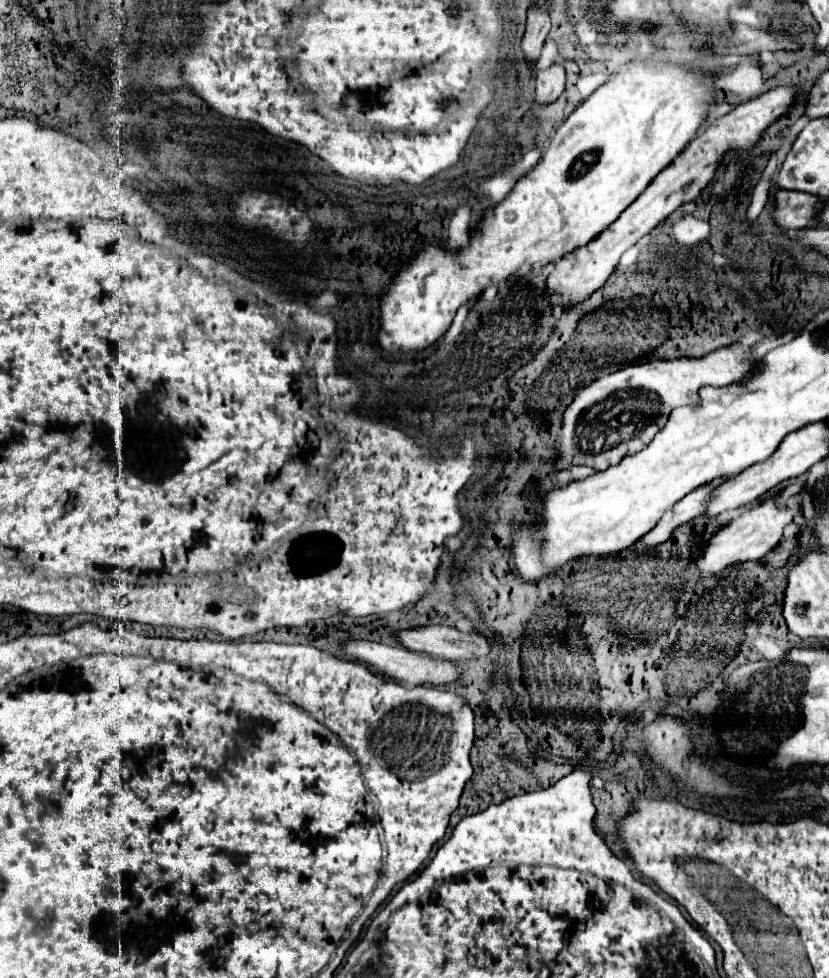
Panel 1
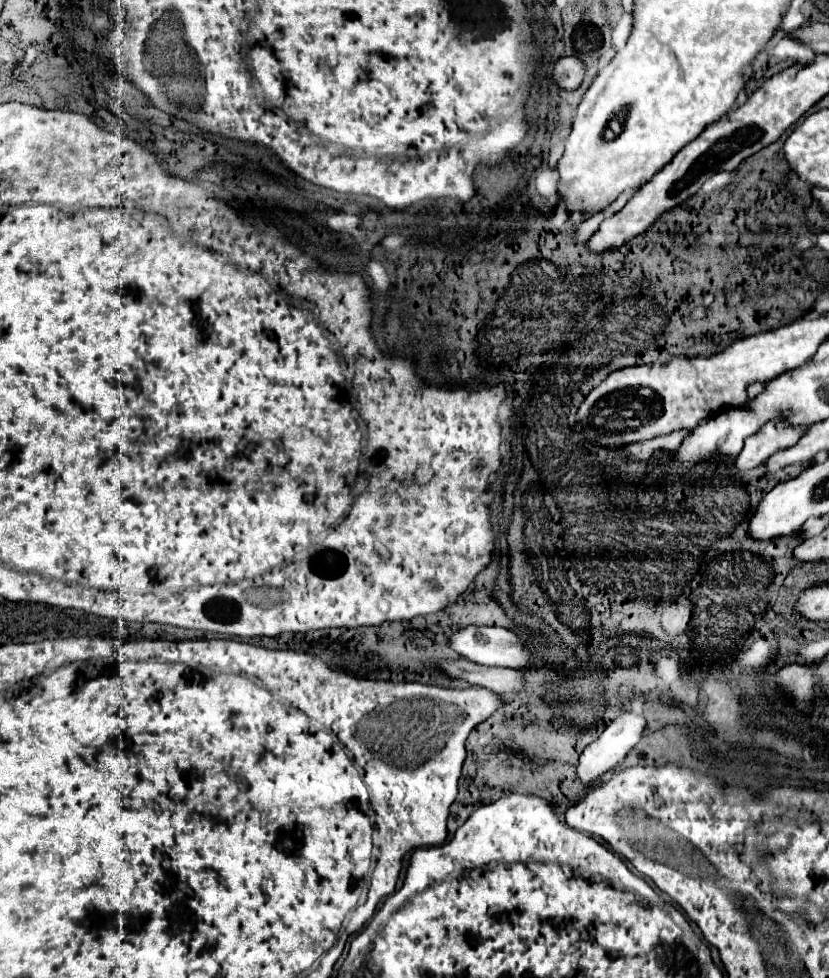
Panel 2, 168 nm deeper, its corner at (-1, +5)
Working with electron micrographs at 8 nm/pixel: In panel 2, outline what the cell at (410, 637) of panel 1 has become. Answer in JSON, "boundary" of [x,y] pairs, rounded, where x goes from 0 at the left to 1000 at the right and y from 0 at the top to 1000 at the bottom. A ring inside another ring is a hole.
{"boundary":[[[562,640],[543,650],[543,663],[577,679],[586,681],[637,681],[639,667],[632,663],[632,652],[618,644],[601,640]]]}

